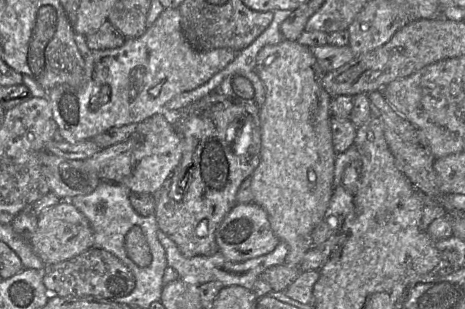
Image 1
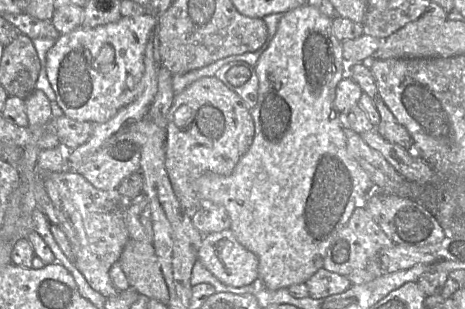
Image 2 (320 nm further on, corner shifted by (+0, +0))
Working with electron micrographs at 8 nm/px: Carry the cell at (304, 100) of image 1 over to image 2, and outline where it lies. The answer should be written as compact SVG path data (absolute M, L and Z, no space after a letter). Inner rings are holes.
M307 3L282 15L274 37L254 66L259 80L259 87L257 103L251 109L251 117L254 123L254 136L251 146L240 158L230 175L204 173L193 182L193 190L198 200L210 200L226 209L231 222L231 231L241 245L258 257L259 278L272 291L289 288L294 284L305 283L321 269L327 250L338 231L347 224L354 209L361 206L366 197L376 190L376 186L368 174L348 152L346 137L339 121L340 112L334 105L336 86L343 78L343 49L341 42L332 33L332 21L332 18L322 14L317 8Z

